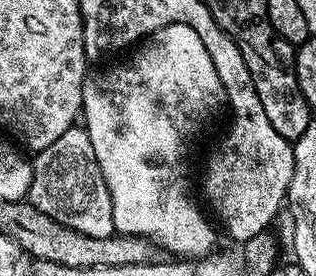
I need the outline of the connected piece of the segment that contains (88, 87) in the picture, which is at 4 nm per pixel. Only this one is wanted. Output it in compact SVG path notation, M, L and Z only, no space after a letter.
M169 24L147 35L127 56L124 62L107 66L96 74L95 71L88 73L83 80L81 122L89 136L89 144L93 144L93 156L97 156L101 176L105 176L105 184L113 200L115 233L148 238L158 249L160 246L168 250L171 253L168 255L179 260L206 259L216 249L216 227L190 198L187 138L193 137L206 124L211 110L224 105L221 76L217 76L217 68L213 68L213 60L209 52L205 52L201 36L197 36L189 24Z

